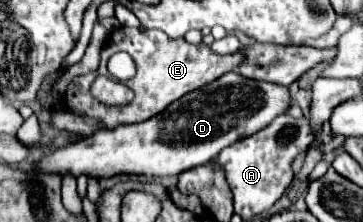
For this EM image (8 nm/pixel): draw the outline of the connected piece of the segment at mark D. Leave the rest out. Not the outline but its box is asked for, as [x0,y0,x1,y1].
[38,71,292,179]

